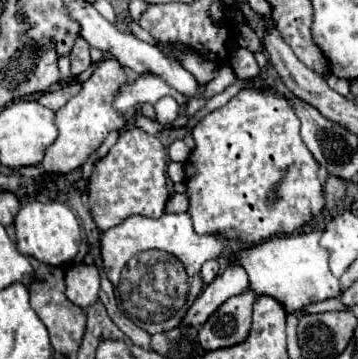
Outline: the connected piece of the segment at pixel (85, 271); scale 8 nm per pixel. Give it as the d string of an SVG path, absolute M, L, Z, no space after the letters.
M72 264L66 270L66 296L72 304L80 308L88 308L98 300L98 288L100 288L100 276L96 266L86 264Z

